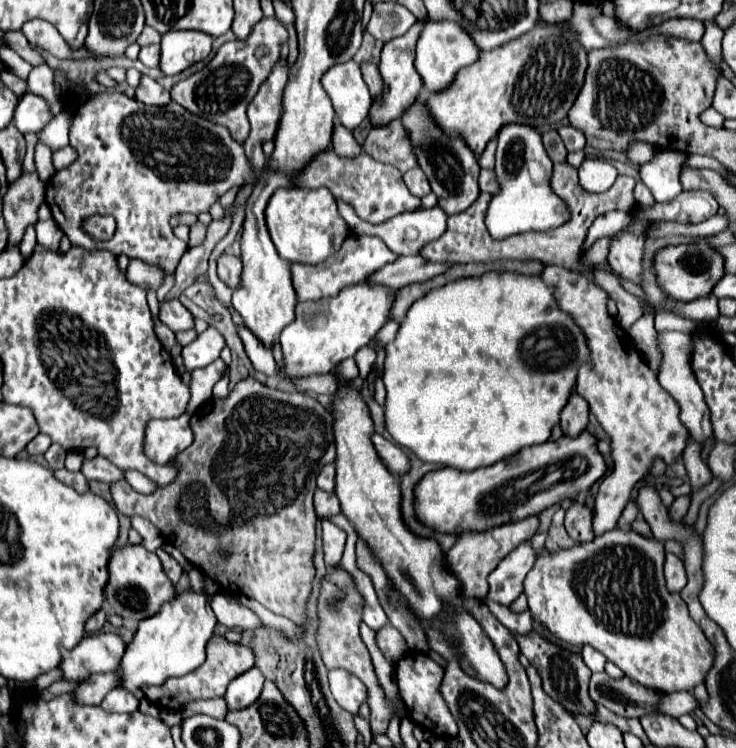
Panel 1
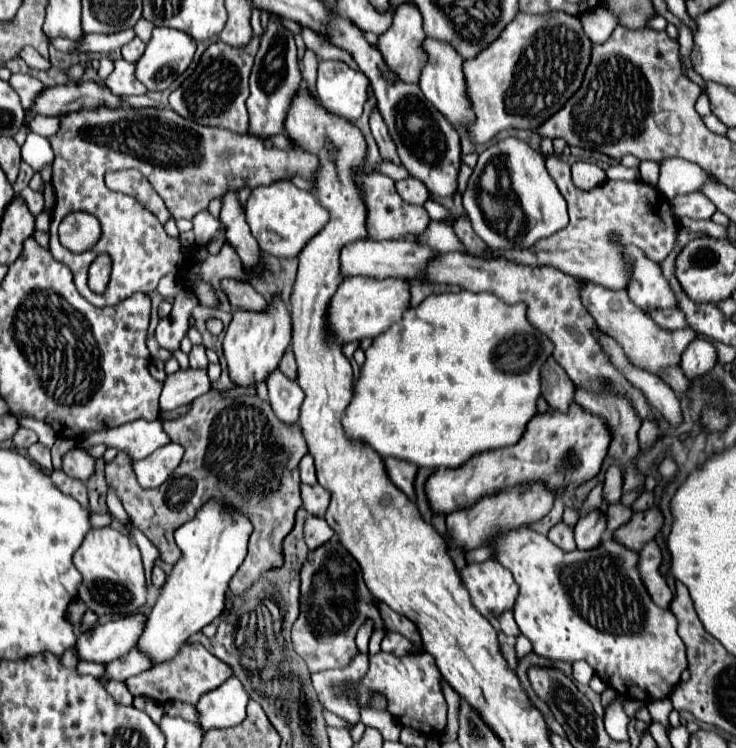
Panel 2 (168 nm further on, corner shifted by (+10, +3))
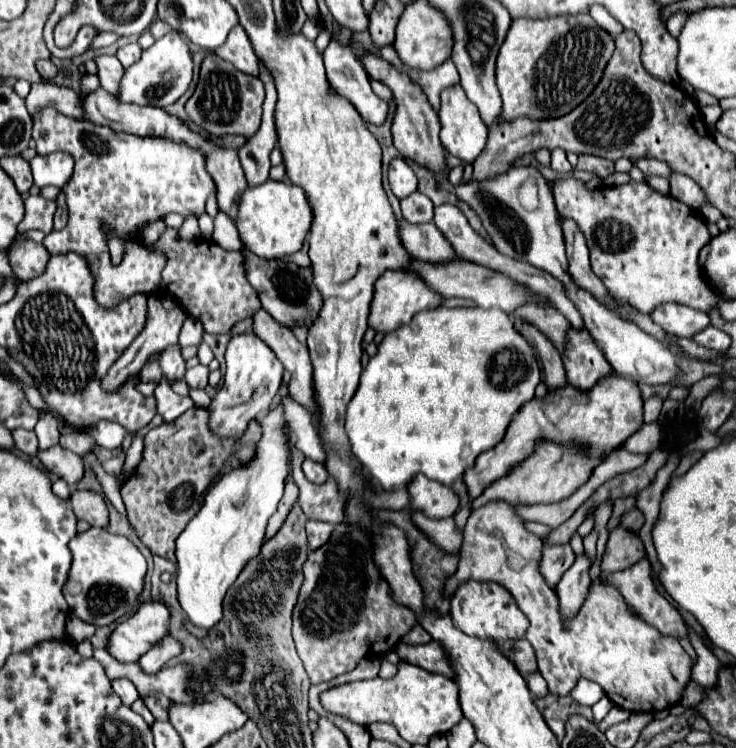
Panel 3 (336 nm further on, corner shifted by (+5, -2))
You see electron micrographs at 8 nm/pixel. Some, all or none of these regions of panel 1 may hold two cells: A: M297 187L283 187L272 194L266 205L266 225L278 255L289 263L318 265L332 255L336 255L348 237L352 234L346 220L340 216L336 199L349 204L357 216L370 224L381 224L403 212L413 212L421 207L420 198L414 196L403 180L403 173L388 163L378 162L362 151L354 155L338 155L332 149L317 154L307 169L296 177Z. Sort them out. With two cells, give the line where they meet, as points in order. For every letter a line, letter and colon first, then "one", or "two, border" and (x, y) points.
A: two, border (297, 187), (316, 188), (324, 186), (336, 198)

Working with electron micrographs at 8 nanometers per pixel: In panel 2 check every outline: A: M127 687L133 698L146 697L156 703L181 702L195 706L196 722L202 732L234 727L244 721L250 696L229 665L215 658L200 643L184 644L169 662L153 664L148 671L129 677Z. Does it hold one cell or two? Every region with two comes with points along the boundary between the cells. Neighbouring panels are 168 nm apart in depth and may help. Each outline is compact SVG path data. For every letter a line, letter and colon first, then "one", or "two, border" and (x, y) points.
A: two, border (232, 677), (230, 676), (217, 687), (206, 692), (195, 705)

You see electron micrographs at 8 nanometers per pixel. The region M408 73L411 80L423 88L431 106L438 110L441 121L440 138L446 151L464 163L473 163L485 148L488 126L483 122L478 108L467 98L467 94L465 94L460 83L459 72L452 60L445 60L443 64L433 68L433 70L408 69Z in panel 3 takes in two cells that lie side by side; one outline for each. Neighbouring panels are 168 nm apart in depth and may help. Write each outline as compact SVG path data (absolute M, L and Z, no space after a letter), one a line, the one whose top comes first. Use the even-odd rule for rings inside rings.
M448 59L433 68L433 70L408 69L411 80L414 80L419 87L423 88L425 95L435 110L439 111L440 93L444 88L450 88L454 84L460 83L460 76L452 60Z
M461 83L454 84L450 88L444 88L441 91L438 115L441 121L441 143L445 146L446 151L464 161L464 163L473 163L485 148L488 126L483 122L478 108L467 98Z

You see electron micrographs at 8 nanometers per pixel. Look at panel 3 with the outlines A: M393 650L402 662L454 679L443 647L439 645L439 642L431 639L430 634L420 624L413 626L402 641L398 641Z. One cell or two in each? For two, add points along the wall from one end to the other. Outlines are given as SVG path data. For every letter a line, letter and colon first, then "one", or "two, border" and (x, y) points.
A: two, border (432, 639), (418, 644), (402, 641)

